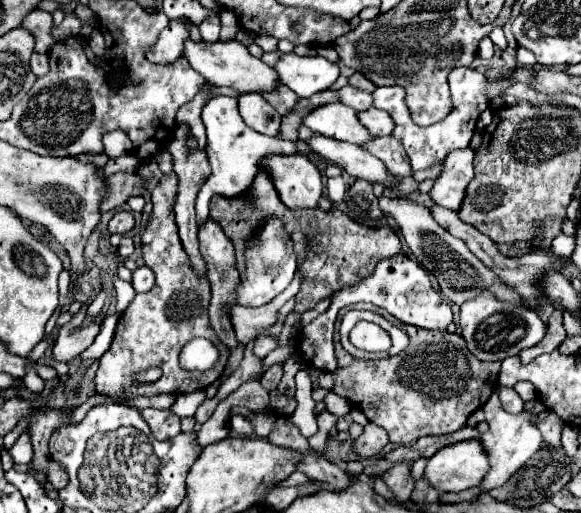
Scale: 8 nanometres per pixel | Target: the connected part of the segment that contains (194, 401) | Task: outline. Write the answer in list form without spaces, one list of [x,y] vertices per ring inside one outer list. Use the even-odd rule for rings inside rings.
[[[199,390],[199,392],[191,392],[191,394],[181,394],[177,396],[175,404],[171,406],[171,412],[177,414],[179,418],[183,416],[193,416],[197,406],[205,400],[205,390]]]

